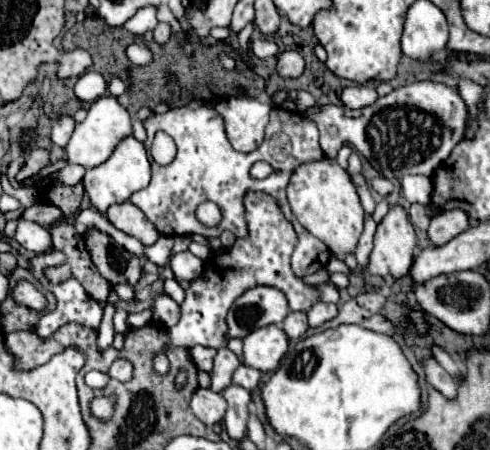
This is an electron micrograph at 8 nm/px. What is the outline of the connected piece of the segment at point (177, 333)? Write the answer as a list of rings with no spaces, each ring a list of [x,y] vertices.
[[[247,191],[245,193],[245,221],[247,221],[247,237],[235,239],[229,249],[211,251],[205,259],[205,273],[191,281],[189,289],[185,291],[185,301],[181,303],[181,319],[175,327],[169,327],[169,339],[175,347],[225,347],[225,315],[233,301],[241,297],[247,289],[269,285],[281,289],[287,297],[291,311],[309,311],[319,301],[319,291],[313,285],[305,285],[293,271],[291,271],[291,253],[297,245],[297,233],[287,217],[281,213],[281,207],[273,195],[261,191]]]

